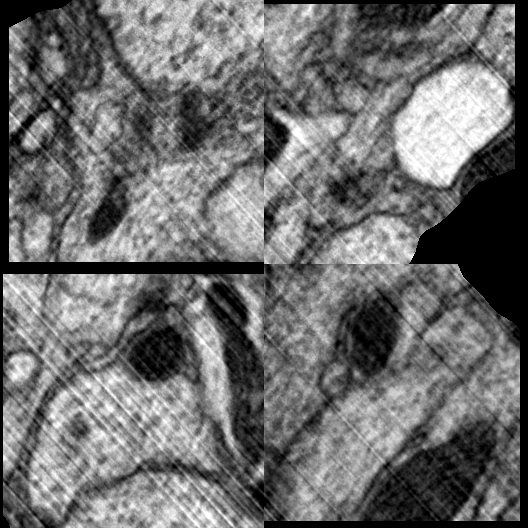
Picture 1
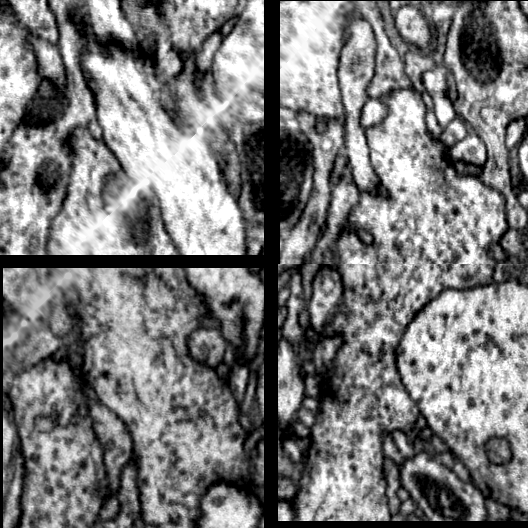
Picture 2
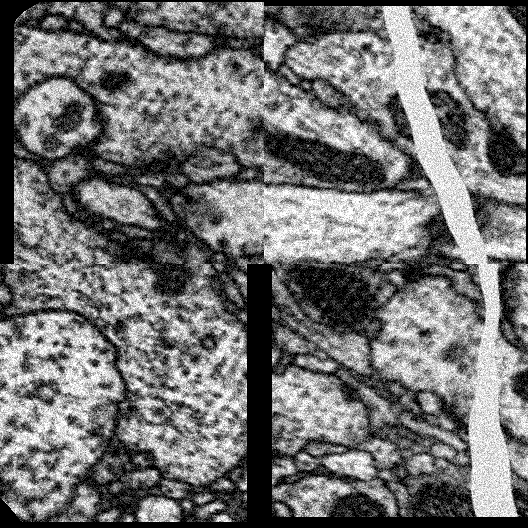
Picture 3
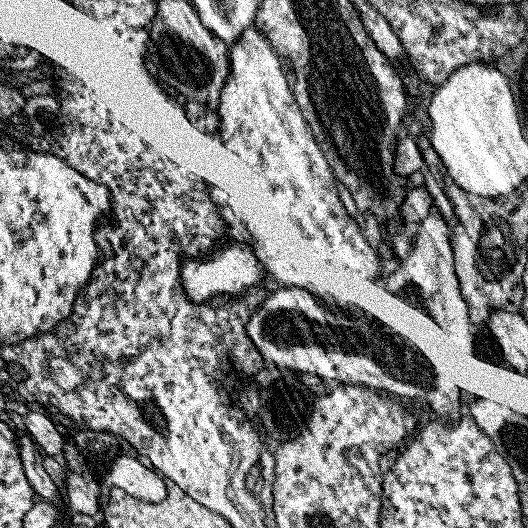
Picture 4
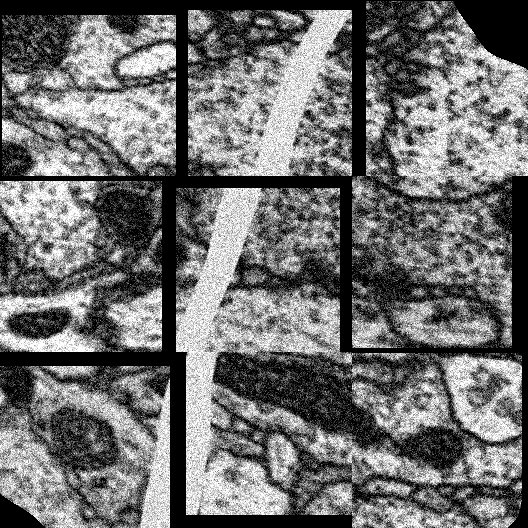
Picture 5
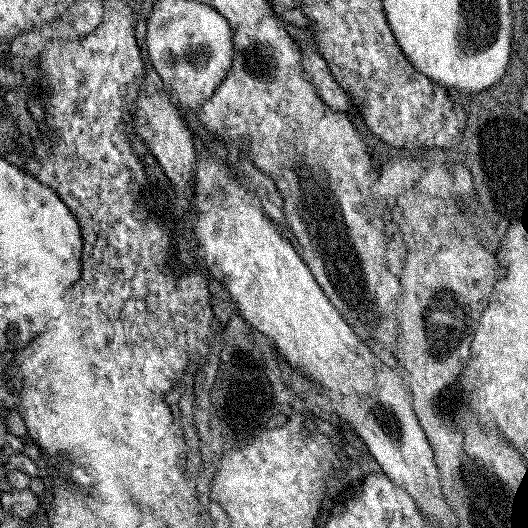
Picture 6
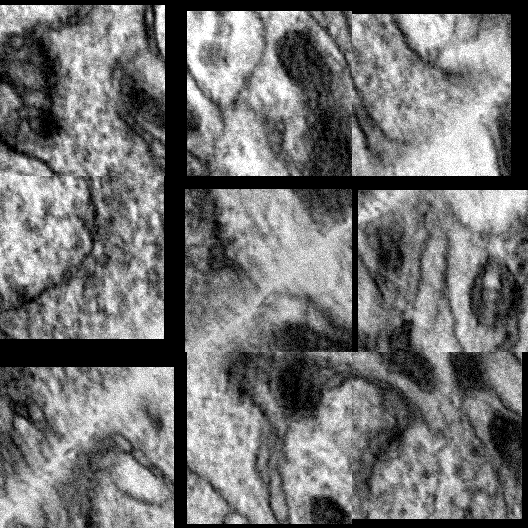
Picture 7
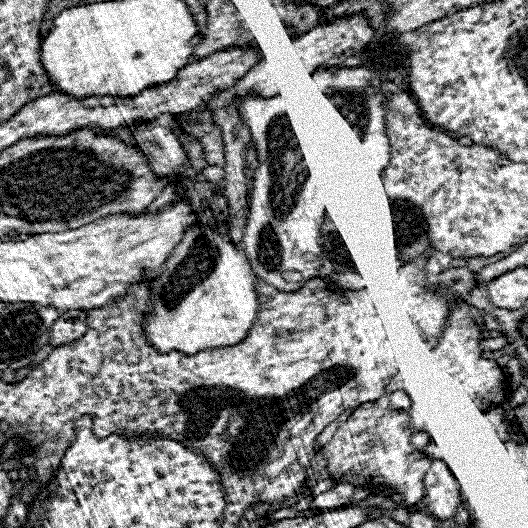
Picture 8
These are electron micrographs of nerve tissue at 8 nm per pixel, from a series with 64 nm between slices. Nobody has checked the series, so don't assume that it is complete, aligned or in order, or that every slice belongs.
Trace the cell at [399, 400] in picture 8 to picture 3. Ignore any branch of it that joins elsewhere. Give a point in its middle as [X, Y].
[349, 465]

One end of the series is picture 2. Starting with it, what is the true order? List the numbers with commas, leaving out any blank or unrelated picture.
2, 3, 6, 5, 7, 4, 1, 8

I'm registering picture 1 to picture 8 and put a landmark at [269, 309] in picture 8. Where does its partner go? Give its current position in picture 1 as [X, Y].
[200, 238]

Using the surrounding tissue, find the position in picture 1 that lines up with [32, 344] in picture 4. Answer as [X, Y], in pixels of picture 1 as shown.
[126, 84]

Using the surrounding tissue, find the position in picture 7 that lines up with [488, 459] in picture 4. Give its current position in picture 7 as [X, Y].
[478, 453]

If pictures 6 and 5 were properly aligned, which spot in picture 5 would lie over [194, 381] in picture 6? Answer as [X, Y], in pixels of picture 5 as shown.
[183, 201]

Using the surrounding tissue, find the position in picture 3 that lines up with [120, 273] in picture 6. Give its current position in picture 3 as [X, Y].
[139, 316]

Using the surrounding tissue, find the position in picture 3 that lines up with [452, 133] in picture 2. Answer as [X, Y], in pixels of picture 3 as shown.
[305, 457]

